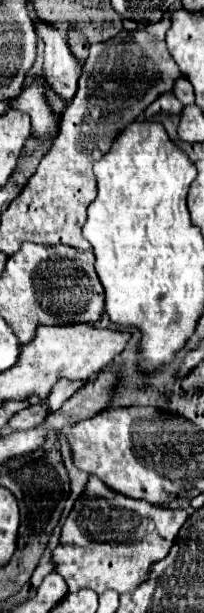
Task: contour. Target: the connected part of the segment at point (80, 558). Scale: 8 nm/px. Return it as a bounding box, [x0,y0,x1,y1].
[52,474,186,594]

